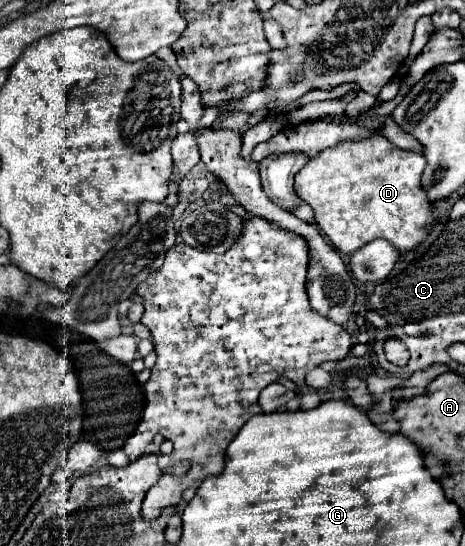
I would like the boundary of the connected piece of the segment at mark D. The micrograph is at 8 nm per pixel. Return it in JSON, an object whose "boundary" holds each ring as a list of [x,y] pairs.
{"boundary":[[[374,133],[358,141],[340,141],[338,145],[328,147],[312,157],[296,173],[296,193],[312,207],[318,227],[328,235],[340,253],[350,255],[364,243],[370,243],[378,237],[388,239],[400,251],[412,251],[430,235],[434,225],[434,207],[426,201],[426,191],[420,187],[424,167],[426,159],[420,153],[398,149],[386,137]]]}

